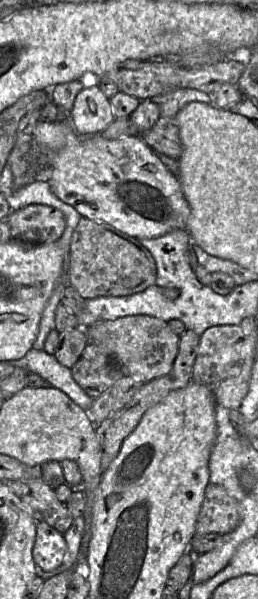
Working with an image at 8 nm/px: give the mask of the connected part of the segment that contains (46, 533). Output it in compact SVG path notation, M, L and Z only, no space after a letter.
M36 522L36 537L32 549L33 561L38 569L52 571L64 559L67 545L63 534L45 522Z

